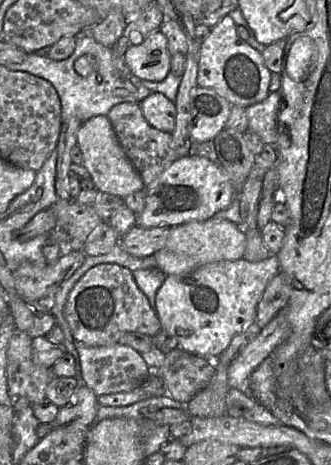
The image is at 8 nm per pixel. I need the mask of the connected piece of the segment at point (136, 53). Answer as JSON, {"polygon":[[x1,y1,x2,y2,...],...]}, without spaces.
{"polygon":[[160,30,147,36,140,44,130,46,124,56,135,76,154,82,166,78,170,72,171,57,167,38]]}

